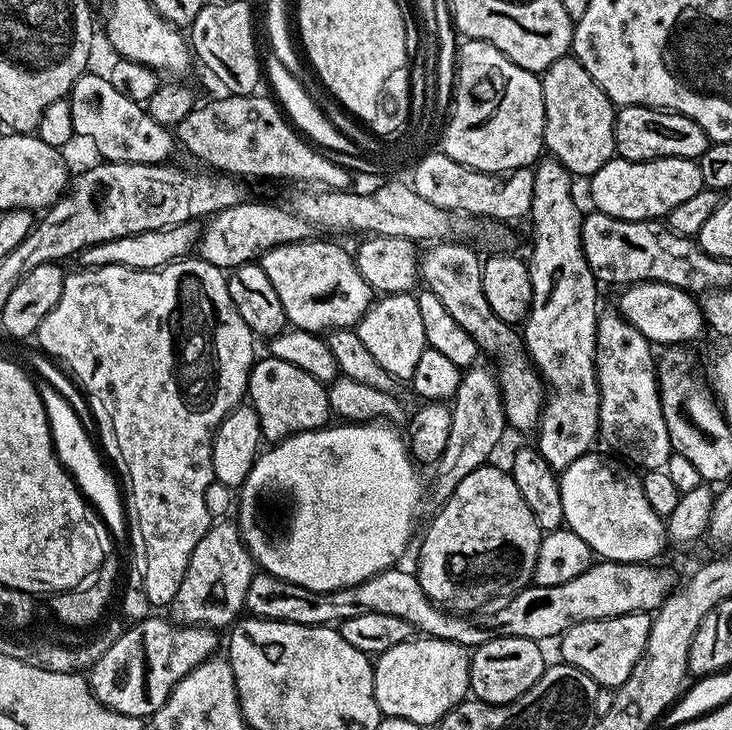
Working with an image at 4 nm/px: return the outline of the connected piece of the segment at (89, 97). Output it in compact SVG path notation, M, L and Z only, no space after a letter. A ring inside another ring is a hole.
M89 70L74 82L66 97L66 115L71 131L76 131L84 140L96 147L97 157L113 164L162 164L171 161L174 136L163 128L154 118L150 118L144 104L126 98L126 94L114 90L107 75L100 76Z

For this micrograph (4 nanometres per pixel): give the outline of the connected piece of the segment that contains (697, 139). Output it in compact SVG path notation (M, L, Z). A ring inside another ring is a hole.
M623 106L616 113L614 126L616 156L621 160L642 162L658 158L686 158L699 161L710 143L706 130L677 112L665 112L662 108L646 106Z

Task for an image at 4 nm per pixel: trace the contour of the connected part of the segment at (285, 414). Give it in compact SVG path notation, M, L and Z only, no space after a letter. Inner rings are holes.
M271 354L261 355L253 363L248 375L246 400L258 414L258 422L264 430L288 428L284 430L315 432L333 419L326 385L314 378L314 374L306 374L306 370L298 370L298 366L282 362L282 358L274 358Z

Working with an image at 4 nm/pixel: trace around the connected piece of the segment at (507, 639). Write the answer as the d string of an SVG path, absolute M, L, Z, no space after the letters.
M493 635L490 642L482 642L471 649L468 662L471 695L487 704L509 704L522 698L522 694L526 694L526 690L530 690L530 686L534 686L534 682L538 682L544 673L546 659L540 648L543 647L530 638Z

